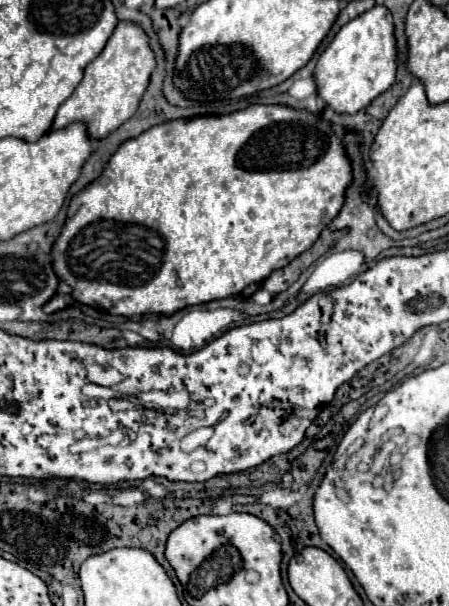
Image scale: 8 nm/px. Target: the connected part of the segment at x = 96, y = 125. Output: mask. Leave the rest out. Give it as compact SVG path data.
M120 20L114 28L106 48L84 70L84 78L74 94L58 108L52 130L64 128L70 122L86 122L90 138L106 138L120 124L124 124L140 106L140 100L150 84L156 68L156 54L150 50L150 38L136 22Z

